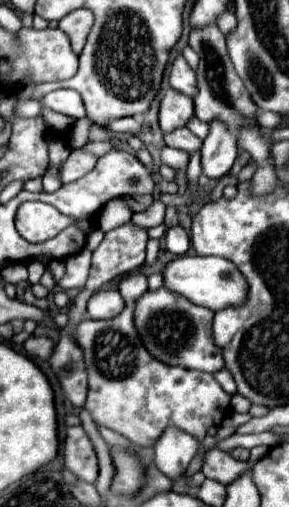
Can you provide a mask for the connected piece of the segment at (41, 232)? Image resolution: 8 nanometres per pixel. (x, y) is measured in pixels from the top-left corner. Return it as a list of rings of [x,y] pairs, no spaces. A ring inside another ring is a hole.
[[[39,201],[22,203],[16,211],[16,229],[28,241],[46,241],[54,238],[64,227],[78,225],[86,235],[96,229],[96,221],[92,219],[70,219],[60,215],[56,208]]]

